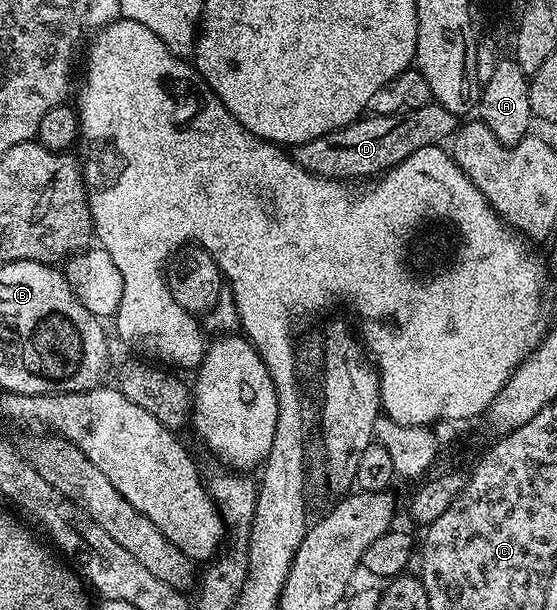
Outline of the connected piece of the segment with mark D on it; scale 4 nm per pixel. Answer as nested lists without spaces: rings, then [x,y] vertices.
[[[429,104],[417,110],[403,110],[397,114],[369,113],[334,132],[326,132],[326,136],[306,140],[301,146],[295,147],[294,157],[298,165],[306,168],[310,174],[323,178],[371,179],[397,166],[406,160],[406,156],[418,152],[418,148],[441,145],[451,139],[457,129],[457,115],[439,104]]]

